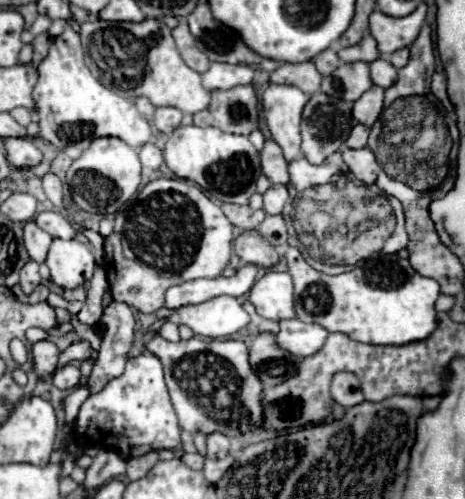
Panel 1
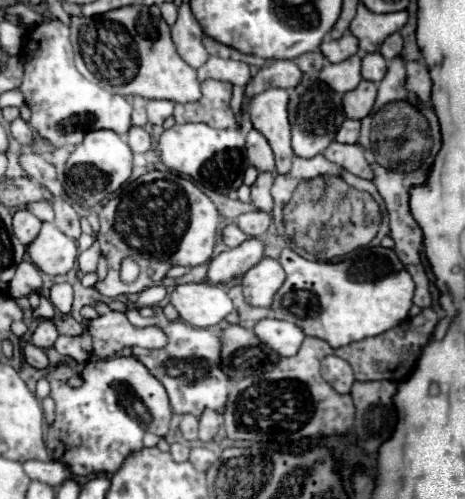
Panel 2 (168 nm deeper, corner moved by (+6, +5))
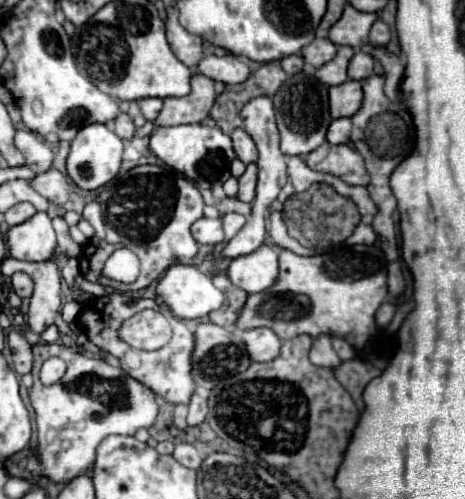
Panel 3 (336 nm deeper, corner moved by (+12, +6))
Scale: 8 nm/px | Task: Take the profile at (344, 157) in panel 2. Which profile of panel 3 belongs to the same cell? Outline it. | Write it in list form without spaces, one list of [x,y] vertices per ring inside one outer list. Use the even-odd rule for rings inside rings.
[[[320,145],[306,155],[306,165],[314,171],[332,173],[348,185],[368,185],[370,177],[364,167],[364,159],[350,145]]]

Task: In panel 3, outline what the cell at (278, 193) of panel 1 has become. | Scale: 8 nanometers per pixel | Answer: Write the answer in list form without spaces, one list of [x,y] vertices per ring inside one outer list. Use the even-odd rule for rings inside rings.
[[[250,163],[244,175],[238,179],[238,199],[244,203],[252,203],[254,195],[256,195],[256,165]]]

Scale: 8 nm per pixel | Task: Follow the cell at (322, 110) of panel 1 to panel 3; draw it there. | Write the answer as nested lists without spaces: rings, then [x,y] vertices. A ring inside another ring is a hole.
[[[306,71],[292,75],[284,81],[276,95],[272,95],[276,123],[280,131],[280,151],[286,155],[308,155],[312,149],[320,147],[326,139],[326,129],[332,121],[328,113],[328,87],[320,83],[314,75]]]

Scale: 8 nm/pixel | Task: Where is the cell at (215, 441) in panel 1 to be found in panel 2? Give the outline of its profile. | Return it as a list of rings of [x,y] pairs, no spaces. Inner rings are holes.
[[[206,410],[200,418],[200,442],[212,442],[222,426],[224,418],[214,410]]]

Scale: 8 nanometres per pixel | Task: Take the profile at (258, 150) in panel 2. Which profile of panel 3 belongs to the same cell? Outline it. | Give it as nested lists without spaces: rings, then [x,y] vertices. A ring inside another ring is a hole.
[[[236,129],[236,131],[232,131],[230,139],[232,139],[232,143],[234,143],[234,151],[236,151],[236,155],[238,155],[238,159],[240,159],[242,163],[248,165],[248,163],[256,163],[256,161],[258,161],[256,145],[254,145],[254,141],[248,137],[248,133],[246,133],[244,129]]]

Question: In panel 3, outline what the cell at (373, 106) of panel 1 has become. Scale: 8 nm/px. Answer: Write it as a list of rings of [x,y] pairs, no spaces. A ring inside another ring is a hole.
[[[344,81],[336,87],[330,87],[330,115],[338,117],[352,117],[362,105],[362,85],[360,81]]]

